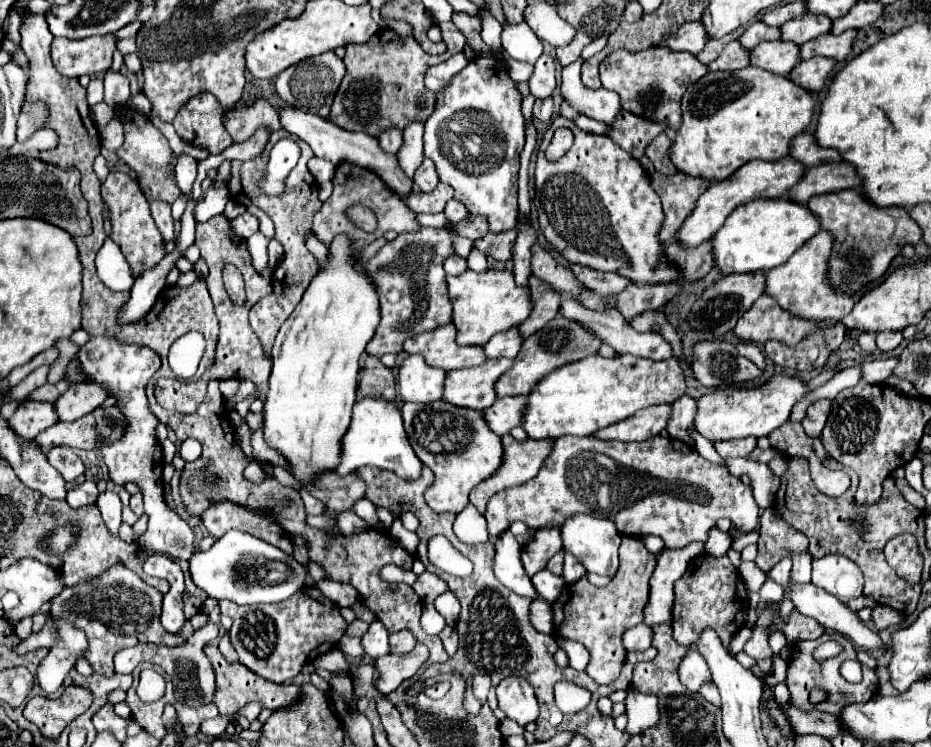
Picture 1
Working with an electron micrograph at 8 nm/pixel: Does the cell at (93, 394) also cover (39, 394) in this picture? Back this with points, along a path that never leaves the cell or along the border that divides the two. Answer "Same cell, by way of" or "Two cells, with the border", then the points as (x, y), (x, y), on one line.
Two cells, with the border (53, 404), (62, 393), (69, 390), (73, 382)

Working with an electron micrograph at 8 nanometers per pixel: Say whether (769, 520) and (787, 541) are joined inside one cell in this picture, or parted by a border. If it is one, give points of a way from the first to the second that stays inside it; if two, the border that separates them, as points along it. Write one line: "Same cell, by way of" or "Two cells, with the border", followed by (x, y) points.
Same cell, by way of (778, 530)

